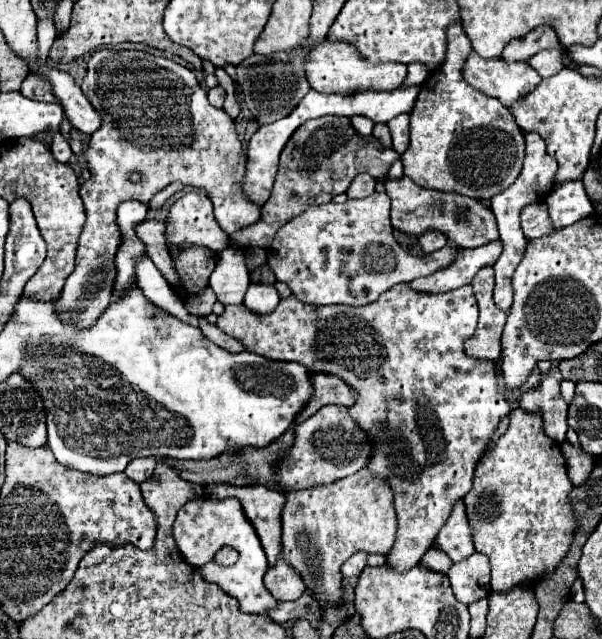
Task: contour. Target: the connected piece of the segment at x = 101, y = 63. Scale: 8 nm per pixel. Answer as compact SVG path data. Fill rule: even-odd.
M138 49L96 51L88 61L82 91L100 111L102 125L90 135L84 151L90 169L90 179L80 185L86 223L78 241L76 267L66 279L58 309L62 313L80 311L80 315L64 315L64 319L72 317L80 325L92 325L112 297L114 255L122 239L114 223L120 203L150 201L174 181L200 187L214 203L214 217L226 235L256 223L260 205L244 193L248 159L234 119L208 103L206 91L184 65ZM132 173L140 173L138 183L130 181Z

